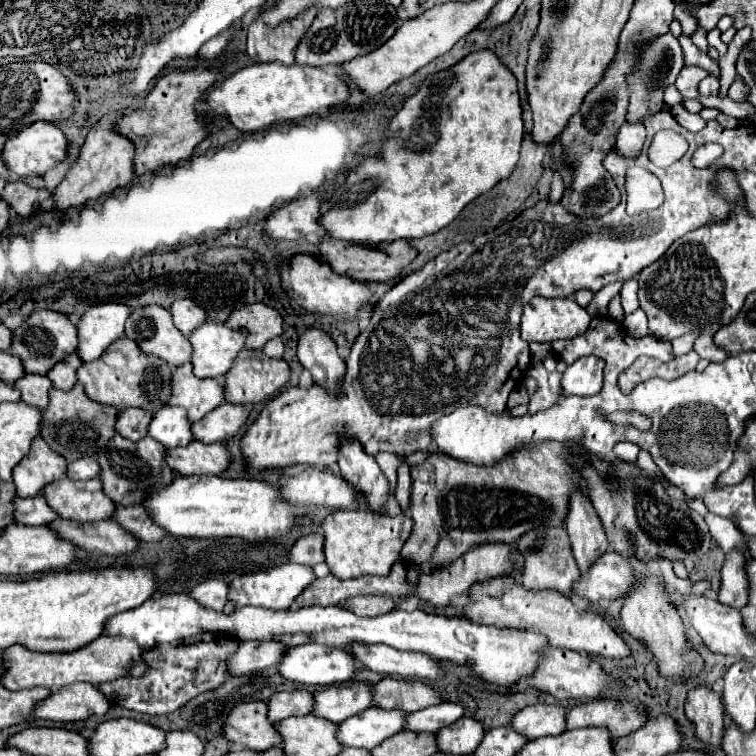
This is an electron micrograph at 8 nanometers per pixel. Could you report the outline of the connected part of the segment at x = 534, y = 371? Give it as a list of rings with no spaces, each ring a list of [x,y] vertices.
[[[533,362],[533,366],[529,368],[529,376],[535,378],[537,382],[537,390],[529,400],[529,412],[539,412],[545,410],[549,406],[553,406],[553,402],[557,402],[557,398],[561,396],[561,374],[559,372],[547,372],[541,362]]]

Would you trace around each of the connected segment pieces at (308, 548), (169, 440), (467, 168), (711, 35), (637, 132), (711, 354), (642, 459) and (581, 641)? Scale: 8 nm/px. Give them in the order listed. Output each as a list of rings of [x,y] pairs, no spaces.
[[[307,534],[299,538],[291,548],[291,560],[297,564],[309,564],[309,566],[325,562],[323,542],[325,542],[323,534]]]
[[[165,406],[153,414],[147,432],[165,448],[177,448],[193,440],[189,428],[191,428],[191,422],[187,420],[187,414],[183,408]]]
[[[479,50],[473,52],[469,56],[465,56],[463,60],[459,60],[455,66],[429,74],[419,82],[419,88],[413,96],[407,96],[401,110],[397,112],[397,116],[393,116],[393,120],[387,126],[383,144],[381,144],[381,152],[365,162],[361,162],[355,170],[351,170],[347,174],[345,184],[333,194],[333,198],[329,200],[331,208],[327,212],[321,214],[321,224],[325,226],[325,230],[339,240],[347,240],[347,242],[357,242],[357,244],[367,244],[367,246],[377,246],[381,242],[393,242],[399,238],[411,240],[411,238],[423,238],[429,236],[433,232],[439,232],[441,228],[445,228],[447,224],[451,224],[461,210],[473,202],[477,196],[489,192],[497,182],[505,180],[511,176],[517,160],[519,160],[519,148],[523,142],[523,122],[521,122],[521,104],[519,104],[519,86],[517,86],[517,78],[513,76],[513,72],[509,72],[509,68],[505,68],[505,64],[501,64],[501,60],[497,60],[497,56],[493,56],[493,52],[489,50]]]
[[[713,28],[713,30],[709,30],[707,32],[707,40],[709,40],[709,46],[715,46],[717,50],[719,50],[719,54],[723,56],[725,52],[727,52],[727,46],[721,42],[721,32],[719,32],[719,28]]]
[[[623,124],[617,134],[617,152],[625,158],[637,158],[645,144],[645,126],[643,124]]]
[[[701,334],[701,336],[695,340],[695,352],[697,352],[701,358],[707,358],[707,360],[711,360],[711,362],[721,362],[721,360],[727,358],[727,354],[713,344],[713,338],[711,338],[709,334]]]
[[[640,450],[637,458],[637,466],[650,476],[664,478],[650,453],[645,450]]]
[[[493,578],[481,584],[473,584],[471,592],[471,606],[465,608],[467,616],[479,624],[493,624],[499,628],[517,628],[527,632],[545,634],[549,646],[553,648],[567,648],[587,654],[603,654],[609,658],[625,658],[629,656],[629,646],[623,642],[621,636],[595,612],[583,610],[577,612],[573,602],[559,592],[531,592],[525,590],[517,580],[509,578]]]

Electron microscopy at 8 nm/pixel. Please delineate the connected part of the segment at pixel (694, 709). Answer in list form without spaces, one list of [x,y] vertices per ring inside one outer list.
[[[691,688],[685,702],[685,716],[695,726],[695,736],[711,748],[721,748],[725,714],[721,696],[709,688]]]

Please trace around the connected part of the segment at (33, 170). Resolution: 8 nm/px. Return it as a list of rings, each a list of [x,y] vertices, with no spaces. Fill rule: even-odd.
[[[33,122],[31,126],[23,128],[15,138],[11,138],[3,148],[5,162],[11,172],[15,172],[21,178],[29,176],[43,176],[49,168],[55,168],[69,156],[69,140],[63,136],[63,132],[51,124],[51,122]]]

